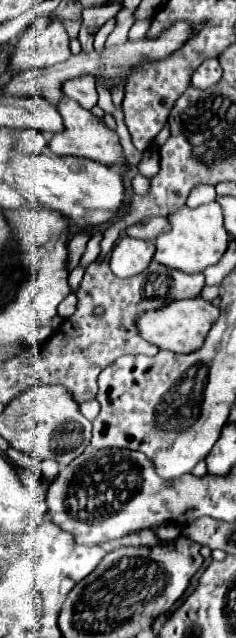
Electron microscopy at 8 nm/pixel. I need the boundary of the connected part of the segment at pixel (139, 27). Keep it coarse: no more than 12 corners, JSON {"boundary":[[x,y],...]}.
{"boundary":[[153,16],[136,21],[129,30],[128,40],[142,40]]}

